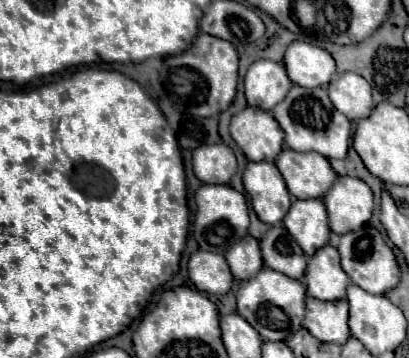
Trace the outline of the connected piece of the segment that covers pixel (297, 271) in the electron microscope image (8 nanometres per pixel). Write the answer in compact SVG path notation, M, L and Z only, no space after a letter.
M283 224L271 226L265 236L259 240L263 262L267 268L283 272L295 280L301 280L305 274L307 256L299 244L291 238Z

